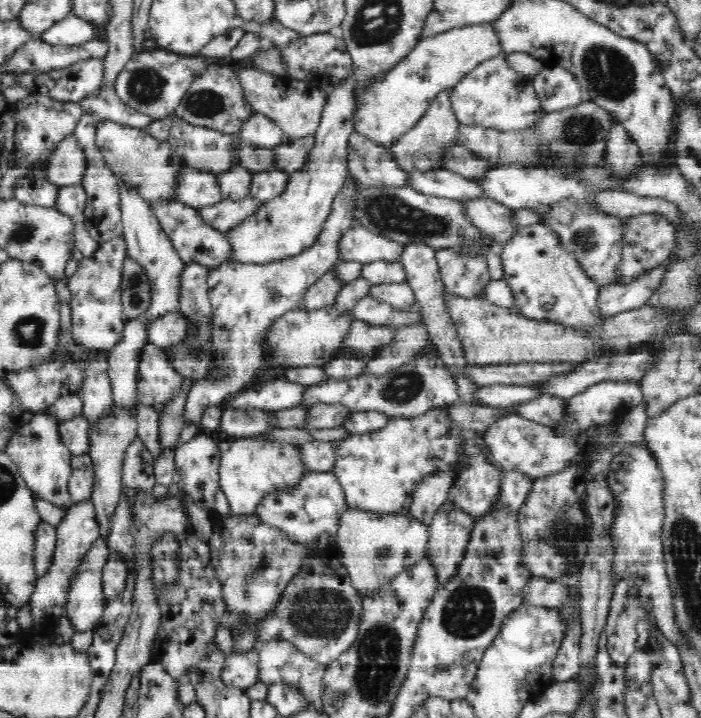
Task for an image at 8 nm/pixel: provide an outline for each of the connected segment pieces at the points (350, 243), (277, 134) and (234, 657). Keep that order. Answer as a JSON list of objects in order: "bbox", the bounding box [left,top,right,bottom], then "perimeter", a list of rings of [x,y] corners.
[{"bbox":[340,225,406,266],"perimeter":[[[358,225],[344,234],[340,244],[340,255],[346,262],[361,262],[368,266],[374,262],[400,263],[406,245],[390,240],[381,233],[375,233]]]},{"bbox":[240,114,284,150],"perimeter":[[[260,114],[244,126],[240,136],[245,144],[258,150],[276,150],[284,143],[282,131]]]},{"bbox":[223,648,262,691],"perimeter":[[[258,648],[234,652],[225,660],[223,680],[242,691],[249,690],[262,682],[260,664],[261,656]]]}]

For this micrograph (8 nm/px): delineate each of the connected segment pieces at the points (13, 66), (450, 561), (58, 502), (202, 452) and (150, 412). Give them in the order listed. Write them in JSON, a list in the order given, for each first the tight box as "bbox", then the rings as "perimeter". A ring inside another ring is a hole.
[{"bbox":[5,40,110,71],"perimeter":[[[94,40],[78,47],[50,46],[31,43],[18,50],[5,67],[7,71],[64,69],[78,62],[104,61],[110,51],[107,41]]]},{"bbox":[424,502,475,590],"perimeter":[[[447,502],[434,516],[432,525],[428,527],[429,536],[424,559],[426,559],[428,565],[434,569],[438,590],[443,590],[443,588],[449,584],[448,582],[460,573],[462,564],[468,553],[468,545],[470,545],[474,530],[475,523],[472,519],[465,514],[450,509],[447,506]]]},{"bbox":[6,412,73,511],"perimeter":[[[50,412],[36,413],[31,420],[16,429],[8,442],[6,453],[17,464],[22,478],[36,496],[68,511],[71,500],[67,490],[72,476],[73,454],[62,439],[60,426],[62,421],[56,415]]]},{"bbox":[173,432,221,510],"perimeter":[[[201,432],[173,451],[173,463],[183,482],[183,489],[206,510],[214,510],[221,456],[214,437]]]},{"bbox":[136,404,164,460],"perimeter":[[[138,404],[136,408],[137,438],[148,445],[148,451],[158,460],[164,451],[164,445],[160,440],[160,428],[162,428],[162,414],[157,407]]]}]

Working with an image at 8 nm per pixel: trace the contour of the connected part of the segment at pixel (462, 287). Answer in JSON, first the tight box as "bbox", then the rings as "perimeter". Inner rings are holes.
{"bbox":[435,250,491,298],"perimeter":[[[455,250],[435,252],[441,281],[449,296],[480,298],[486,296],[491,278],[483,258],[461,255]]]}

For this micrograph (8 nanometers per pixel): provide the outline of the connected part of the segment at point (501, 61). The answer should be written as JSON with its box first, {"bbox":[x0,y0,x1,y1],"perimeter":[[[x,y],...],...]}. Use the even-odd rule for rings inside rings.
{"bbox":[450,55,544,132],"perimeter":[[[506,55],[486,62],[450,92],[452,111],[462,127],[480,127],[502,132],[524,130],[537,123],[544,114],[531,80],[530,77],[522,77],[510,70],[506,65]]]}

